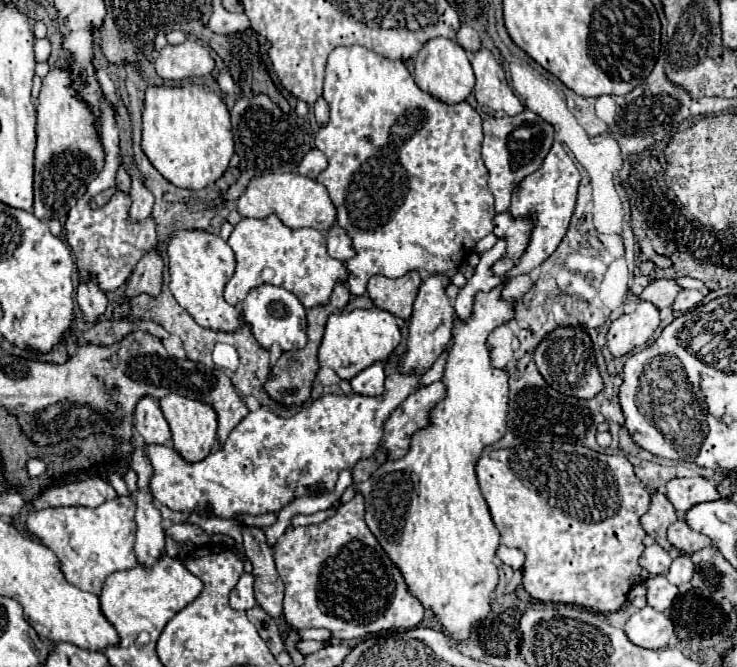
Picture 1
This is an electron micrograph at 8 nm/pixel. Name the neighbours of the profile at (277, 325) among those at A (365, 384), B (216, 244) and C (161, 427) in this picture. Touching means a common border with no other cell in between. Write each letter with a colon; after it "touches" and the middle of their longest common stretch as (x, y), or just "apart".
A: apart
B: touches (243, 315)
C: apart

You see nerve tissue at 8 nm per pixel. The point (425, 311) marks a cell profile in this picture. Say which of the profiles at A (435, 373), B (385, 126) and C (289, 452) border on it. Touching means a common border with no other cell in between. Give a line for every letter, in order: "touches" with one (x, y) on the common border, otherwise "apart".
A: touches (433, 364)
B: touches (434, 273)
C: touches (405, 374)

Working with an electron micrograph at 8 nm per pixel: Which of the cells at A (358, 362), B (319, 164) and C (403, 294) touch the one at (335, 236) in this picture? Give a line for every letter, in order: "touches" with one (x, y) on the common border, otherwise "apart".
A: apart
B: apart
C: apart

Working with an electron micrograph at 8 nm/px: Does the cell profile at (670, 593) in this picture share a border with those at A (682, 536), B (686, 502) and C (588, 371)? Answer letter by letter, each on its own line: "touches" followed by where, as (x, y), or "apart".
A: apart
B: apart
C: apart

